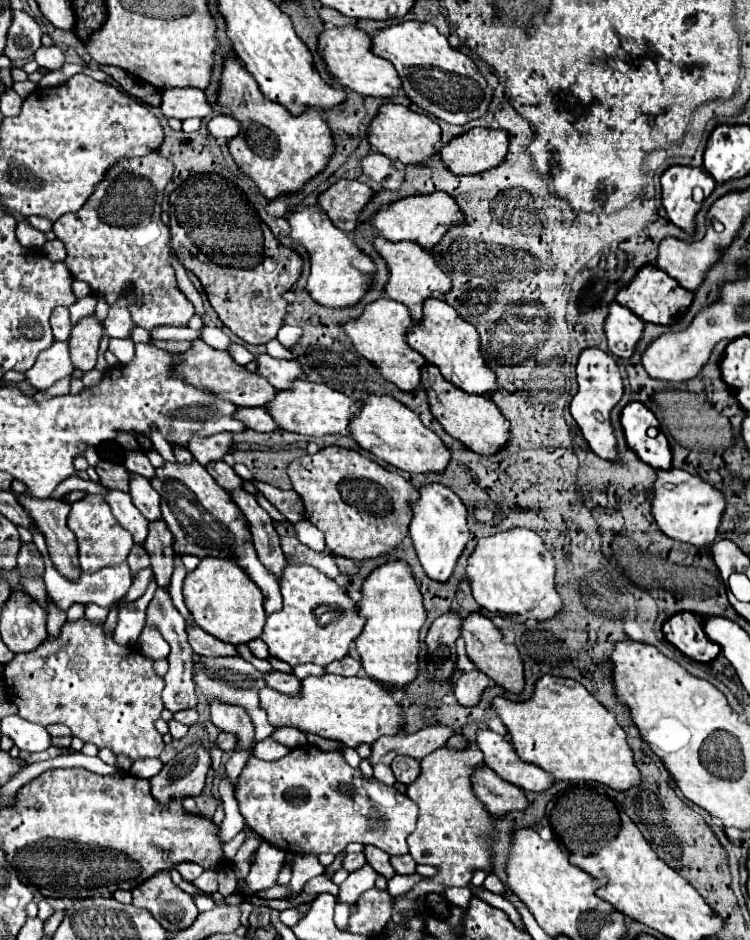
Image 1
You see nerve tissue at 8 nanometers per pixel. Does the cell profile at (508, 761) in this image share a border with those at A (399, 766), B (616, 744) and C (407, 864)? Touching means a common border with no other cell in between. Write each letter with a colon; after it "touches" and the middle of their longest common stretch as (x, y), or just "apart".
A: apart
B: touches (530, 762)
C: apart

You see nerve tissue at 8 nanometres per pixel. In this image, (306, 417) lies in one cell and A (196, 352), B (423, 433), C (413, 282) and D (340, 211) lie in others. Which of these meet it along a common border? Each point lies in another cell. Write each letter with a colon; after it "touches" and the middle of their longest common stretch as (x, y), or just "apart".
A: touches (273, 398)
B: touches (352, 419)
C: apart
D: apart

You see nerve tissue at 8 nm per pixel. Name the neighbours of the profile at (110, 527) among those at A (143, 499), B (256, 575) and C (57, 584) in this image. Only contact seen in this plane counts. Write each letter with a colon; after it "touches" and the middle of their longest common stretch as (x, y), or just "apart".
A: apart
B: apart
C: touches (104, 567)

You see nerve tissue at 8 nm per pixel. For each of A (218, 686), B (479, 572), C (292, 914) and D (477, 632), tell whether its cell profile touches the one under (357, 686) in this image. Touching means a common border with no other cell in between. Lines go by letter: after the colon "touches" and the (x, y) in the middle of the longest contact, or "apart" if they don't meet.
A: touches (265, 710)
B: apart
C: apart
D: apart

